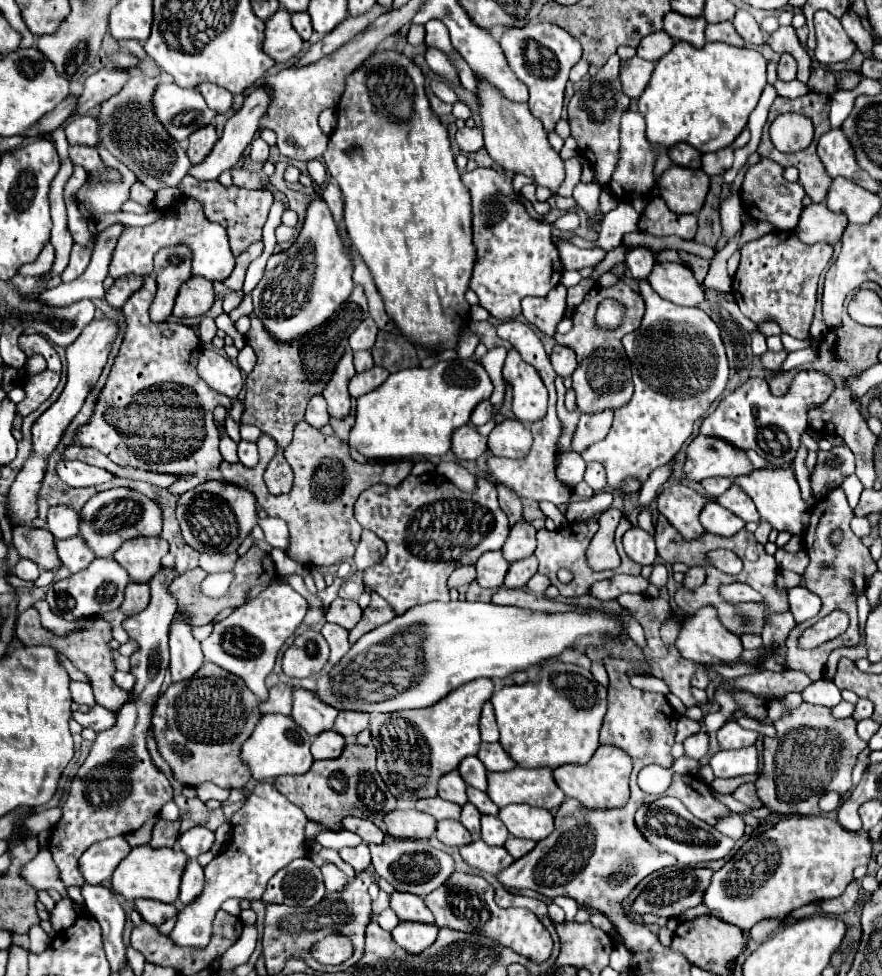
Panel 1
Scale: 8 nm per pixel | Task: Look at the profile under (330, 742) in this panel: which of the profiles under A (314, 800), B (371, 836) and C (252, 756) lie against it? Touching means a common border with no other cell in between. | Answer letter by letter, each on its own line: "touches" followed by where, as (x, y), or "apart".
A: touches (333, 758)
B: apart
C: touches (310, 751)

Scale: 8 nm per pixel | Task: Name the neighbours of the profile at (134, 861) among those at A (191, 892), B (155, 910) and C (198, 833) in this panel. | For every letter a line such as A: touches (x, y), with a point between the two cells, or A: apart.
A: touches (180, 881)
B: touches (155, 900)
C: touches (184, 852)

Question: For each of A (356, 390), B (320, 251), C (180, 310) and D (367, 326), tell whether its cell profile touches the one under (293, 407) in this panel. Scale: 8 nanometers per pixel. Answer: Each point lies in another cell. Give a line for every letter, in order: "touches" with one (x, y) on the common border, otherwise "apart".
A: apart
B: touches (308, 331)
C: apart
D: touches (354, 330)

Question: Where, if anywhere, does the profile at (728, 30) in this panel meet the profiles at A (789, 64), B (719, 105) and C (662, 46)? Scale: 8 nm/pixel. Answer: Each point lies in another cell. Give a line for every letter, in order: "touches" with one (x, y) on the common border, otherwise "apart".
A: apart
B: touches (726, 43)
C: apart

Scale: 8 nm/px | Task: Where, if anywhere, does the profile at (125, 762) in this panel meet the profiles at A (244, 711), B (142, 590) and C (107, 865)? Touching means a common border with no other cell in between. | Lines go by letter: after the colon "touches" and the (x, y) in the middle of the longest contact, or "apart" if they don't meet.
A: touches (153, 711)
B: touches (147, 602)
C: touches (88, 848)

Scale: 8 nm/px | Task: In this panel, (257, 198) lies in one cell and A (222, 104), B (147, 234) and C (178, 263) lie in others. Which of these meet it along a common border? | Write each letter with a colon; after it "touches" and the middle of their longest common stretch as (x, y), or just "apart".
A: apart
B: touches (214, 222)
C: apart

